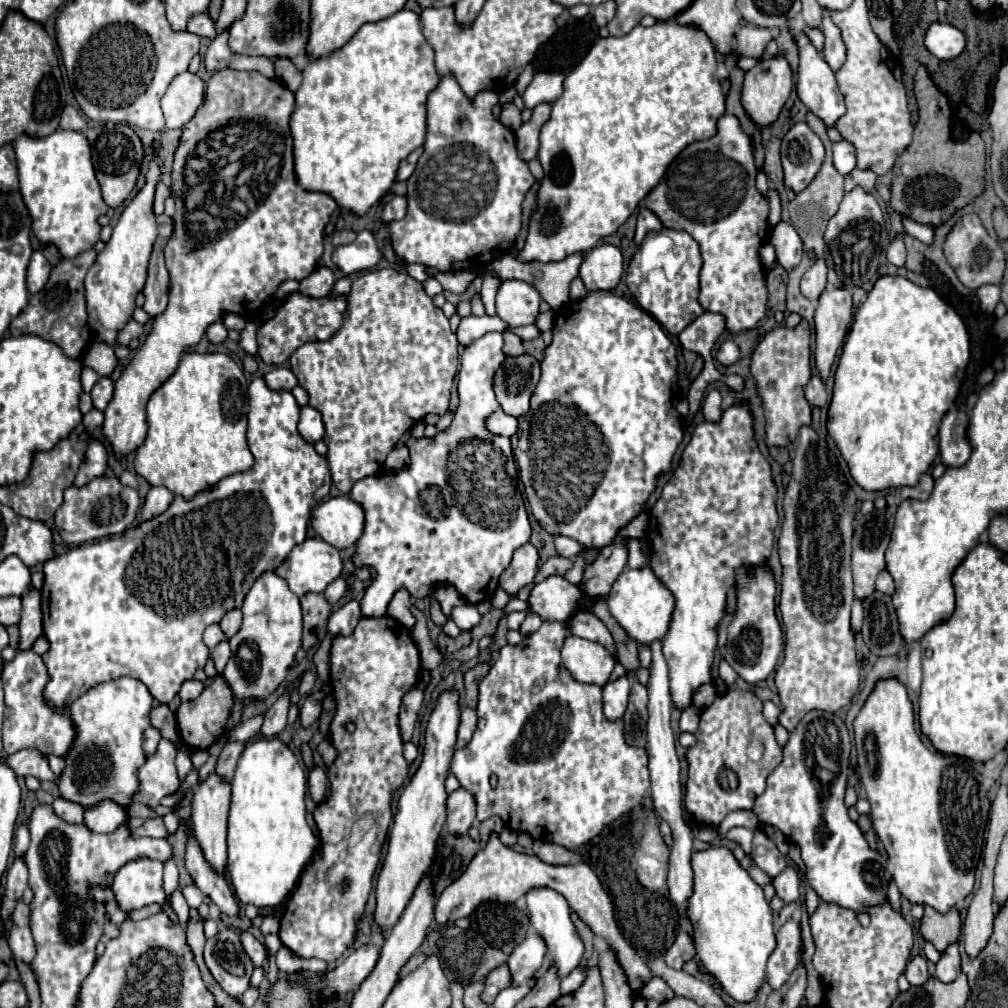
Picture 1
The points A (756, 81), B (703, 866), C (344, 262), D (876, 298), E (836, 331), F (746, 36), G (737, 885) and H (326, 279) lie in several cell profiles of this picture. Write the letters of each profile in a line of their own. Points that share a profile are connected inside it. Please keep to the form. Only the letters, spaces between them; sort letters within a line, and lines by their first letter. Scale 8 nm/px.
A
B G
C
D
E
F
H

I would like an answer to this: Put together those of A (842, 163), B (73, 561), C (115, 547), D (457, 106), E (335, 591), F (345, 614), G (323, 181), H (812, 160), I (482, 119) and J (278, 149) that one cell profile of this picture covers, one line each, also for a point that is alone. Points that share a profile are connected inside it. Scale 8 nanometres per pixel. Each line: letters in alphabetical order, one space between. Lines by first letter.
A
B C
D I
E
F
G
H
J

